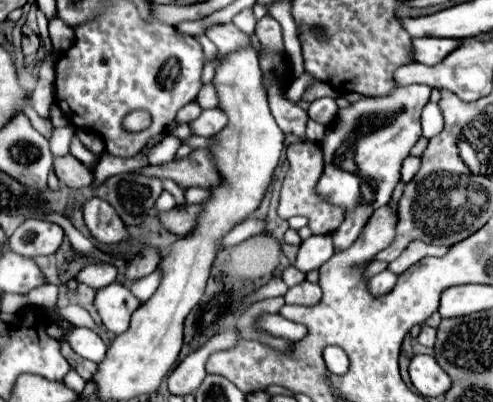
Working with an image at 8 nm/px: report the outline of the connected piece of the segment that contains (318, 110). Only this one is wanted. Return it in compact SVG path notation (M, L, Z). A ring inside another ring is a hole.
M320 97L320 99L310 103L308 115L310 115L310 119L314 119L318 123L328 125L334 119L336 111L338 111L338 105L336 105L336 101L332 97Z

